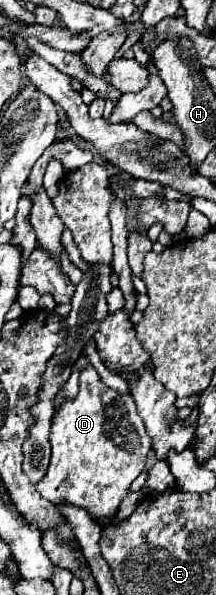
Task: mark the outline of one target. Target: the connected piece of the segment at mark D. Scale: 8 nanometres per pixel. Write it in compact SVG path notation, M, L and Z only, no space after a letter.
M87 365L79 377L79 393L73 399L65 399L51 423L51 463L43 479L37 483L37 491L49 499L53 505L71 503L89 511L89 515L105 515L111 517L123 497L129 493L129 485L141 475L145 469L147 453L149 453L149 435L141 417L137 415L137 407L129 393L119 393L107 387L93 365Z

